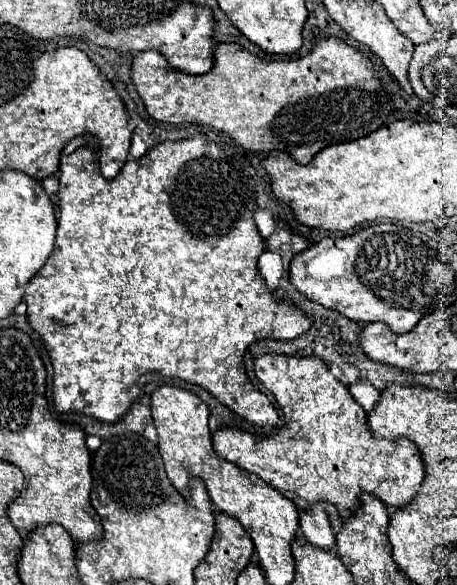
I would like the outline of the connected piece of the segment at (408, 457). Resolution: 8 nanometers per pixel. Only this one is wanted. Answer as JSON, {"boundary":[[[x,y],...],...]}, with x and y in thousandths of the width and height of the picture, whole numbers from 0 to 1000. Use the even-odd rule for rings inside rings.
{"boundary":[[[571,605],[558,612],[558,639],[602,677],[619,704],[615,728],[606,728],[589,745],[554,745],[549,738],[510,728],[484,728],[475,738],[466,738],[466,766],[488,786],[562,810],[606,841],[637,851],[654,868],[676,868],[694,855],[716,855],[737,868],[772,875],[786,865],[790,841],[812,841],[829,848],[829,855],[847,865],[869,868],[895,862],[908,851],[930,814],[917,769],[886,745],[873,752],[816,745],[803,728],[799,701],[772,684],[759,660],[724,639],[716,622],[672,609],[659,612],[628,605]]]}

